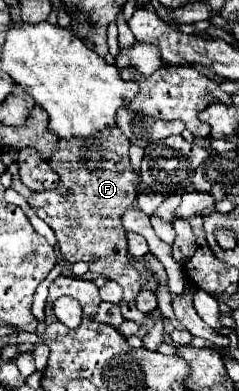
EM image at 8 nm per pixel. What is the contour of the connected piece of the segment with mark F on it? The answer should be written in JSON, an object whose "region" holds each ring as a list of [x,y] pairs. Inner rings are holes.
{"region":[[[118,127],[104,131],[96,143],[64,143],[62,139],[48,161],[60,175],[58,189],[32,193],[28,203],[34,213],[54,229],[62,259],[70,263],[84,261],[92,273],[120,283],[124,289],[124,299],[120,301],[124,317],[134,321],[138,327],[148,329],[154,321],[148,313],[142,313],[136,307],[136,295],[142,285],[138,271],[130,263],[126,231],[120,223],[122,213],[134,205],[140,191],[138,177],[128,161],[128,149],[130,141]]]}

